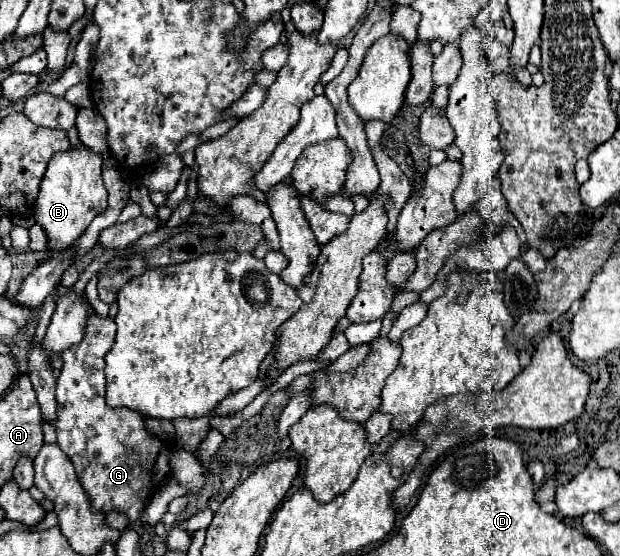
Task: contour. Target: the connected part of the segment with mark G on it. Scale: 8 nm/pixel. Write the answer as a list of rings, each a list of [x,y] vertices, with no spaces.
[[[93,314],[89,318],[89,326],[81,344],[71,346],[63,352],[63,370],[57,378],[57,422],[53,424],[57,430],[59,448],[71,458],[77,478],[83,484],[85,492],[91,498],[95,510],[111,512],[119,510],[129,516],[131,522],[137,522],[139,514],[147,508],[151,496],[157,492],[161,482],[169,476],[169,444],[151,436],[145,430],[143,416],[129,408],[111,408],[105,402],[105,354],[111,350],[115,342],[115,322],[111,318],[99,318]]]

